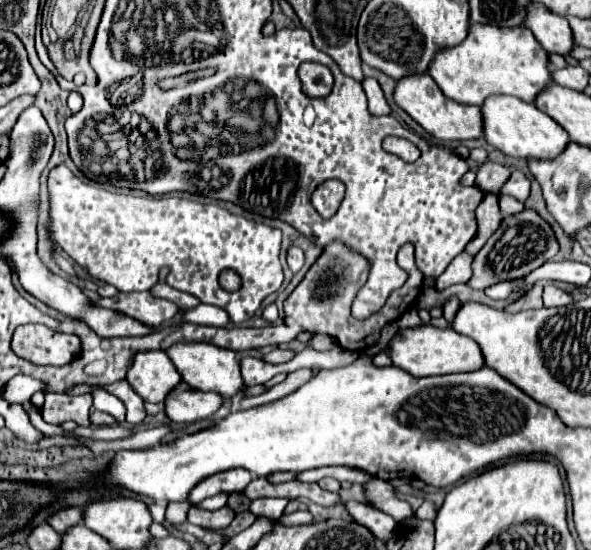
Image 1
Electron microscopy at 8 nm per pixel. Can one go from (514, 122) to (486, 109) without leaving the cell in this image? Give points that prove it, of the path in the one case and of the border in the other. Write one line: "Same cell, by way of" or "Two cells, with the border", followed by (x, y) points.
Same cell, by way of (500, 117)

